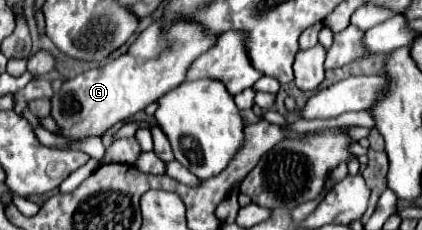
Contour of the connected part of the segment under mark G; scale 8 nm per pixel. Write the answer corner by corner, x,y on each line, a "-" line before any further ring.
161,20
153,22
147,30
143,30
139,34
139,38
129,48
127,54
123,54
117,60
105,64
103,68
93,68
89,72
83,72
83,74
75,76
73,80
67,80
67,82
61,84
59,92
55,92
49,100
51,102
51,118
59,126
57,134
63,136
63,138
69,138
69,140
83,140
83,138
89,138
89,136
103,136
117,122
127,122
137,112
145,110
145,106
149,106
151,102
157,102
165,92
177,88
183,82
189,64
197,56
201,56
201,52
209,50
211,44
215,44
215,38
205,36
205,32
199,24
173,22
167,28
167,32
161,32

